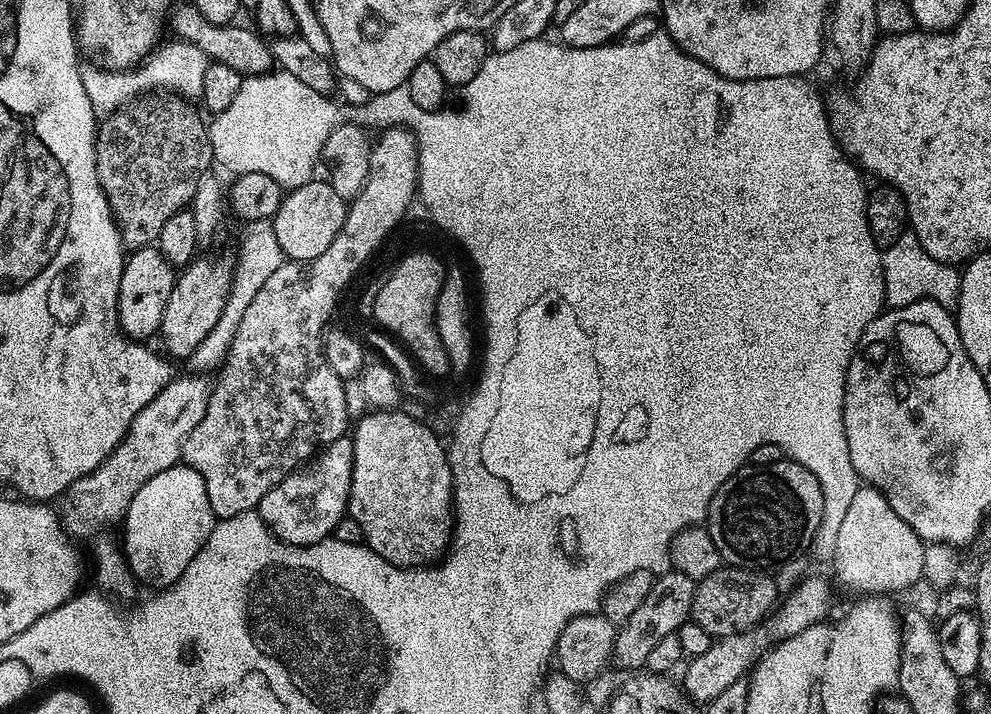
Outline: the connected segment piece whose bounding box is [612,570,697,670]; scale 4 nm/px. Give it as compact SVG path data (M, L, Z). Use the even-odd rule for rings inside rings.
M675 570L657 575L652 581L650 594L646 594L646 602L642 602L642 606L638 606L638 610L634 610L634 614L630 614L630 618L619 625L616 645L612 651L615 663L620 663L624 668L636 668L632 670L643 669L646 658L650 655L650 649L661 638L675 634L690 619L696 585L697 581Z

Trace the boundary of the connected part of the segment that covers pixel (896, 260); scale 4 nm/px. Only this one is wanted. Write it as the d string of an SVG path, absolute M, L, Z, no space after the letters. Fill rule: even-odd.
M915 235L900 236L898 242L883 249L882 259L884 261L884 302L888 308L910 306L919 300L933 300L938 302L938 306L949 310L954 310L958 306L961 269L946 262L938 262L938 258L930 258L930 254L922 250L922 242L918 242Z

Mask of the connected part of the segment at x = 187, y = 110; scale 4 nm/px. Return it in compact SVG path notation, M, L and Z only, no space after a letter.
M145 94L137 99L123 104L118 111L110 113L99 121L96 130L96 173L100 179L100 189L106 194L108 204L112 207L112 216L116 219L116 225L120 228L120 237L124 240L124 247L128 250L147 248L162 234L162 226L173 214L185 211L191 205L195 196L195 187L199 179L213 167L212 143L208 137L208 124L194 109L187 99L175 94Z

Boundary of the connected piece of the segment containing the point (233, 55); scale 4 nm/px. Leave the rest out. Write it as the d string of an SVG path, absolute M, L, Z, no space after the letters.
M177 3L170 12L171 31L173 28L176 31L173 33L179 39L184 40L187 44L193 44L198 50L202 50L202 54L206 54L209 61L222 66L230 66L230 70L238 70L243 77L261 76L273 71L272 49L261 33L251 27L248 27L249 29L239 28L239 23L236 22L230 24L206 22L206 18L202 18L202 14L196 9L195 3L179 4Z

